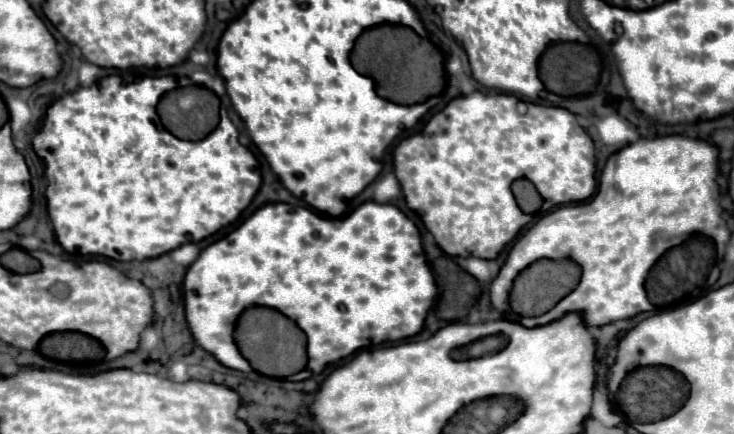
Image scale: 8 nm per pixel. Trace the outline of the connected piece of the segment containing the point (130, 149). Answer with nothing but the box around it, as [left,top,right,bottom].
[32,74,262,262]

